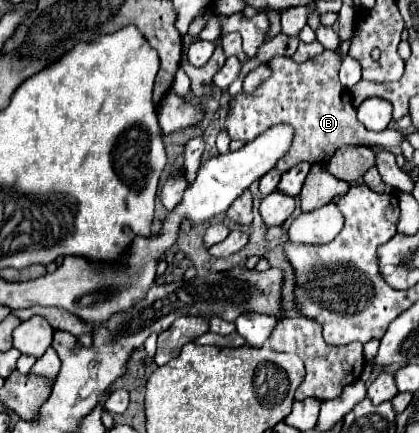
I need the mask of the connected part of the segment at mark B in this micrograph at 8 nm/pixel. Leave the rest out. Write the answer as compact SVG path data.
M325 50L317 58L307 60L307 64L297 64L287 56L275 56L269 62L269 66L273 70L271 78L267 78L253 94L247 94L243 89L239 94L235 94L225 118L225 128L231 140L251 142L259 132L267 130L273 124L283 122L293 126L295 138L291 150L275 166L279 174L287 172L299 162L309 162L309 164L327 162L337 148L349 144L381 146L381 148L391 148L401 144L403 134L399 130L385 128L383 132L369 132L357 120L355 108L351 104L351 98L347 98L347 94L343 106L341 84L337 76L341 66L341 56L337 52Z

